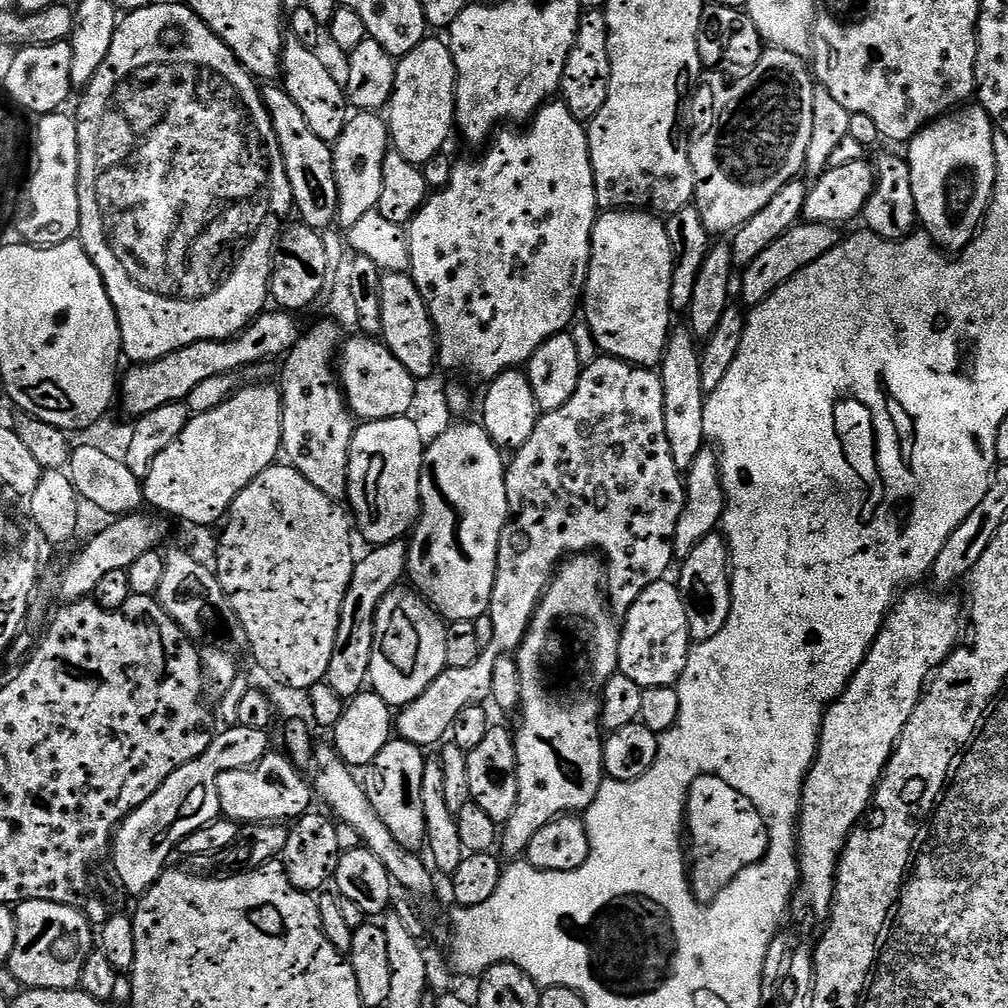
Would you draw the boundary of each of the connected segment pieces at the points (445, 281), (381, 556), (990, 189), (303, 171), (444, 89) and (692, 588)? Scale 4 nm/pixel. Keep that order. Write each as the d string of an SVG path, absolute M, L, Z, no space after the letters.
M563 102L545 104L523 130L497 131L494 139L484 150L484 157L480 161L464 160L455 165L449 184L429 195L416 217L408 221L406 231L409 242L410 275L426 302L436 331L439 367L449 368L452 372L472 371L478 379L484 380L483 382L491 382L504 372L511 372L527 365L528 359L536 353L538 346L542 346L542 342L565 331L577 319L584 295L584 283L588 281L588 267L592 257L592 231L596 225L598 209L594 170L588 149L588 133L585 125L576 120L574 114L570 114L570 110Z
M404 540L376 546L371 551L365 560L357 559L352 569L352 581L342 602L334 654L330 654L330 666L326 677L330 690L334 690L334 694L338 694L346 702L365 691L369 683L371 654L375 642L376 611L388 592L405 579L408 567L408 544Z
M972 106L932 121L906 144L916 219L937 248L952 254L963 252L976 239L996 192L998 132L985 108L968 107Z
M265 83L262 95L272 119L276 140L280 143L286 174L292 187L292 202L295 211L300 211L299 219L317 230L333 227L336 224L338 190L332 165L332 148L322 138L318 138L314 130L310 130L310 122L306 122L294 98L290 98L290 94L279 83Z
M425 38L421 44L414 46L414 50L410 50L410 54L399 57L392 99L388 101L386 109L391 147L398 154L402 154L402 158L421 166L445 151L444 143L447 142L448 135L454 132L456 122L456 67L452 51L443 39L432 39Z
M723 535L707 536L694 548L689 556L683 557L678 587L688 619L688 633L693 641L709 640L726 626L732 609L732 574L727 539Z

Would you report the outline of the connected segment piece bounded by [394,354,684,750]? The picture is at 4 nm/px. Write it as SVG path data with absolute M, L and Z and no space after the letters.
M600 354L597 355L592 363L583 365L580 377L578 378L578 386L574 390L570 402L566 402L566 406L560 406L558 410L543 413L540 419L536 421L534 434L530 434L530 439L527 440L526 446L515 449L513 456L516 457L513 460L509 459L507 461L504 473L510 519L508 525L504 527L504 533L500 539L494 590L492 591L490 606L486 613L494 622L494 642L486 645L480 653L478 662L474 662L474 666L470 666L469 668L447 667L444 672L434 678L433 682L427 686L426 690L423 690L418 698L414 698L408 705L399 709L398 715L394 720L394 728L398 733L399 739L409 740L411 744L416 744L425 750L431 749L431 744L437 743L436 745L439 745L451 733L454 726L454 718L458 718L458 714L462 714L462 710L466 710L475 704L483 705L491 697L492 683L494 682L494 662L499 656L515 653L516 649L520 647L520 643L522 643L524 636L528 633L528 627L534 618L536 607L540 604L540 600L544 597L544 591L548 589L553 576L556 575L563 561L581 554L599 553L606 561L606 595L611 603L613 613L620 618L623 618L628 613L630 606L640 597L642 590L646 590L646 586L665 579L669 575L667 573L668 567L671 566L672 560L674 561L674 553L672 551L674 530L678 526L678 518L684 509L684 480L680 471L674 466L674 454L670 454L670 442L666 442L666 418L662 410L663 397L664 391L662 390L662 378L659 371L653 370L648 366L628 364L616 356Z

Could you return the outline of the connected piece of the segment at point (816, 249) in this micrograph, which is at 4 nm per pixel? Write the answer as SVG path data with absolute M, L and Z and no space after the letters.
M795 224L790 230L786 230L786 234L782 234L782 238L778 238L778 242L766 246L766 250L762 250L762 254L758 254L758 258L754 258L754 262L743 269L744 277L741 280L739 277L738 280L739 295L740 292L744 295L748 306L761 304L774 290L778 290L778 286L797 276L806 266L837 251L841 247L840 232L839 227L830 224Z

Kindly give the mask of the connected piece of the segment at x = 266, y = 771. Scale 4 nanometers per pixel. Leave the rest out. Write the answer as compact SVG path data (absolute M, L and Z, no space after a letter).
M275 750L251 768L234 768L223 771L218 778L218 795L221 810L227 819L241 825L263 824L265 822L292 822L313 807L314 788L287 755L279 756Z

